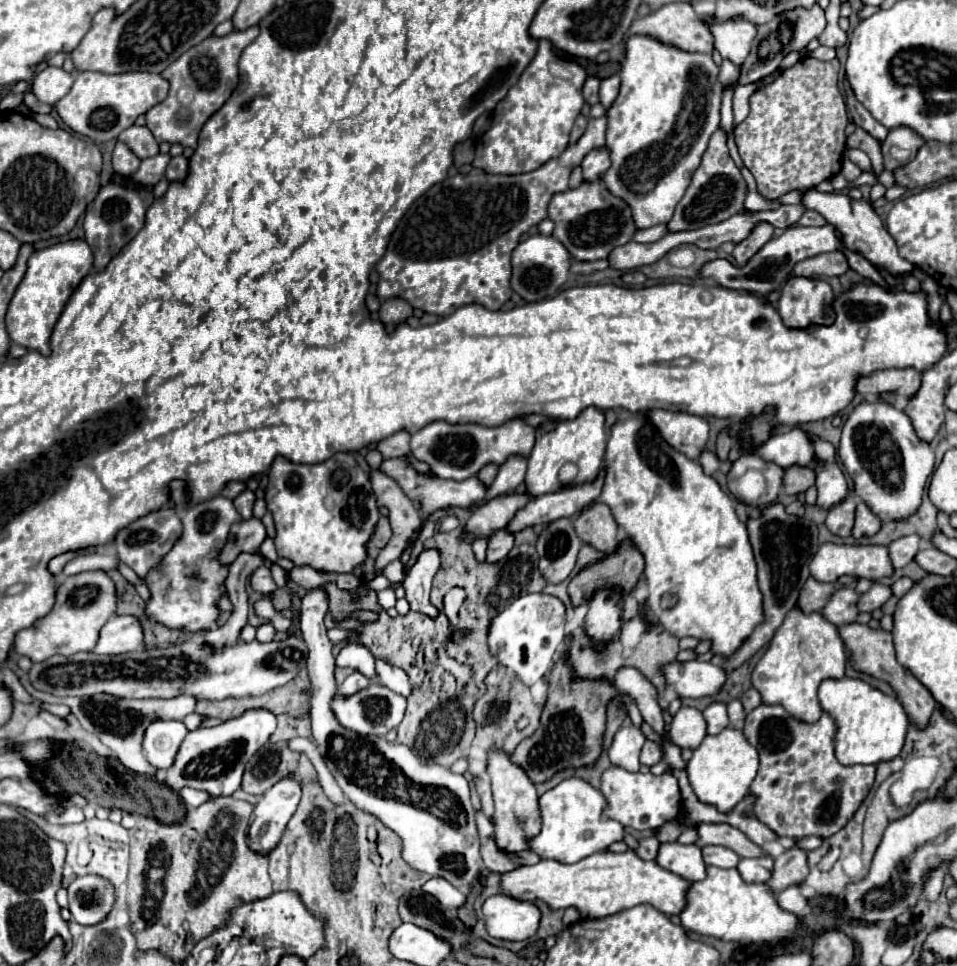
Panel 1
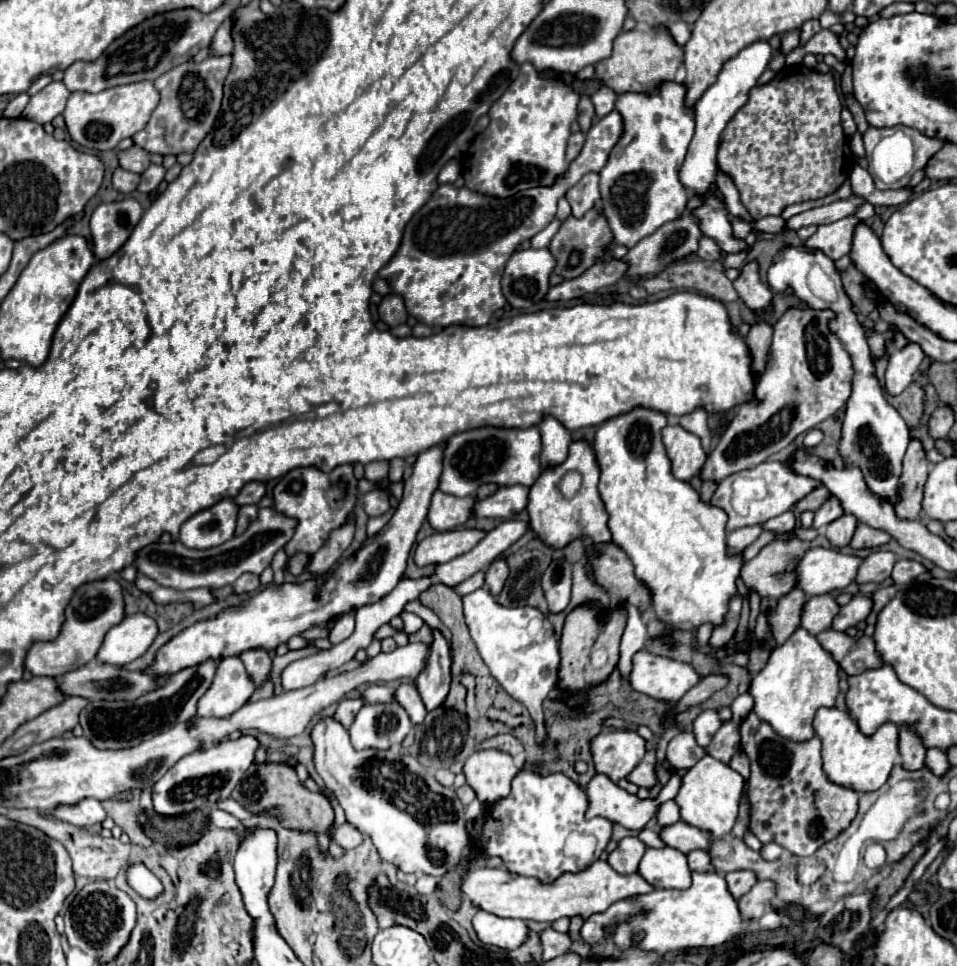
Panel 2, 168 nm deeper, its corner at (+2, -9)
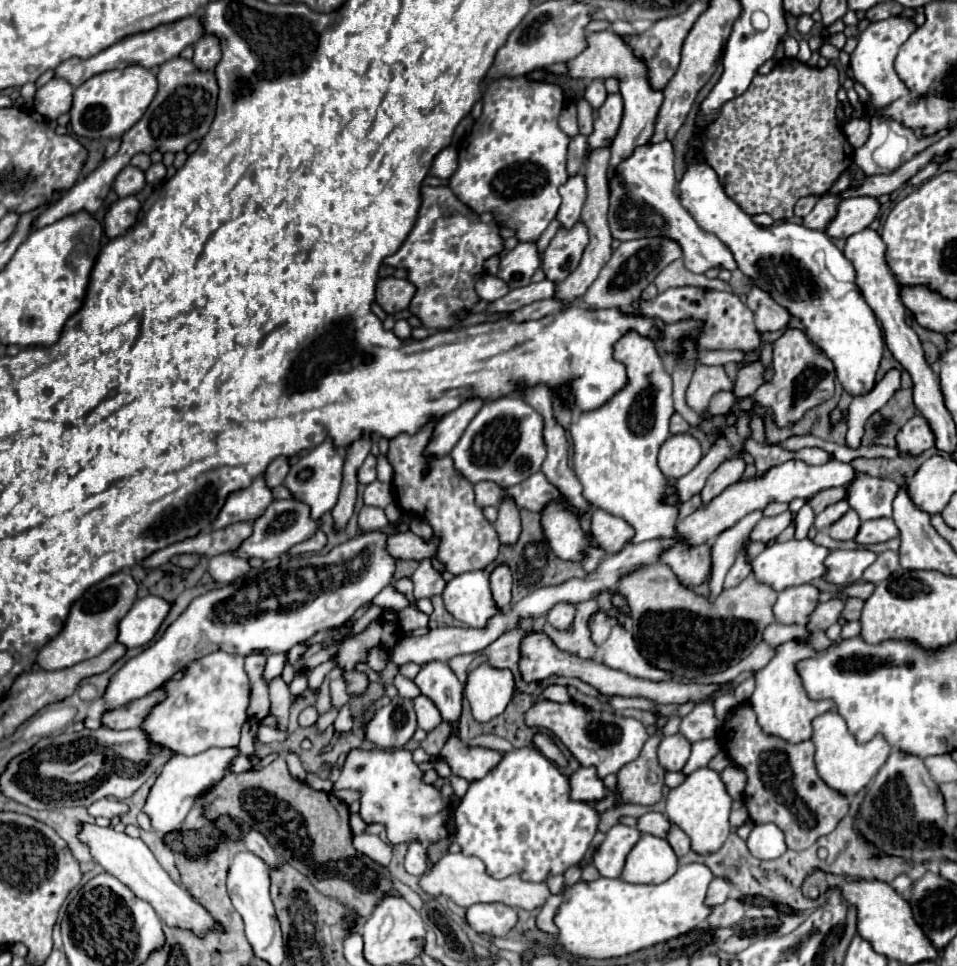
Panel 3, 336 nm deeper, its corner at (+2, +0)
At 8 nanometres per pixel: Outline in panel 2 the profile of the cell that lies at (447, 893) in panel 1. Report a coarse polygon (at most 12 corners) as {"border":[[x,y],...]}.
{"border":[[422,875],[416,881],[420,895],[430,895],[438,889],[440,879]]}

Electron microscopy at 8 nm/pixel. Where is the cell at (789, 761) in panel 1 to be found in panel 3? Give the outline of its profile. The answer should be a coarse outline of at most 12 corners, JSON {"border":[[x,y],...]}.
{"border":[[748,702],[720,744],[746,772],[744,804],[790,850],[830,834],[848,798],[814,744],[764,734]]}

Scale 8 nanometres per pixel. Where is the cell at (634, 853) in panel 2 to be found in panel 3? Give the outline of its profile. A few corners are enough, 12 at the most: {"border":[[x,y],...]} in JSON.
{"border":[[616,824],[594,854],[606,878],[620,878],[626,854],[638,842],[636,828]]}

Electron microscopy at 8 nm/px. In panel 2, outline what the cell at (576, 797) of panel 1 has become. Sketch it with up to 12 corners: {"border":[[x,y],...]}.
{"border":[[520,771],[486,813],[486,855],[510,873],[554,881],[580,871],[572,831],[612,837],[586,819],[570,777]]}

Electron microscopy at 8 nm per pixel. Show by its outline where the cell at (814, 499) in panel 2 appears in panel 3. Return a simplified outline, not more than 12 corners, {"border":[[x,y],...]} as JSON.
{"border":[[828,488],[810,498],[810,506],[820,514],[826,506],[848,498],[846,488]]}

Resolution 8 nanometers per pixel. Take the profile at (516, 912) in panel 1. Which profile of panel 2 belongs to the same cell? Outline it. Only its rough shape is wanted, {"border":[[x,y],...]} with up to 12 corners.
{"border":[[478,911],[472,923],[482,943],[518,949],[530,937],[522,919]]}

